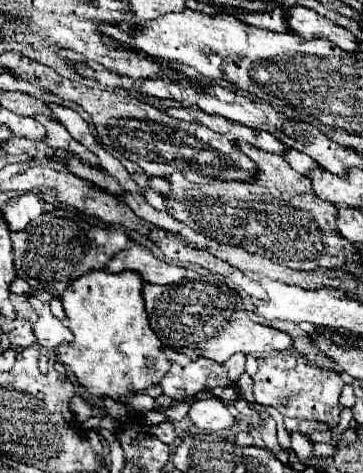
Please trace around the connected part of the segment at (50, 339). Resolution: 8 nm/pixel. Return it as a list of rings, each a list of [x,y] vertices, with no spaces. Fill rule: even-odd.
[[[29,296],[31,306],[39,314],[37,322],[33,324],[33,332],[37,336],[37,344],[47,350],[57,350],[61,344],[67,344],[73,340],[71,330],[63,324],[63,320],[55,318],[49,310],[49,304],[37,300],[35,296]]]

